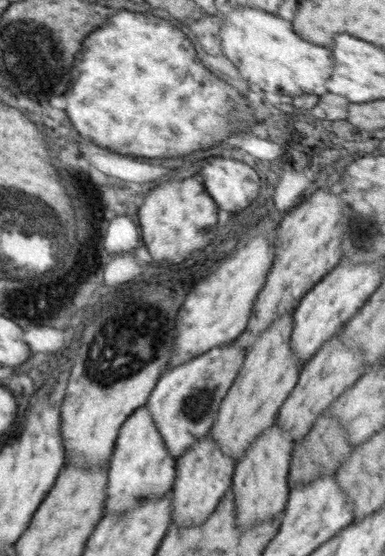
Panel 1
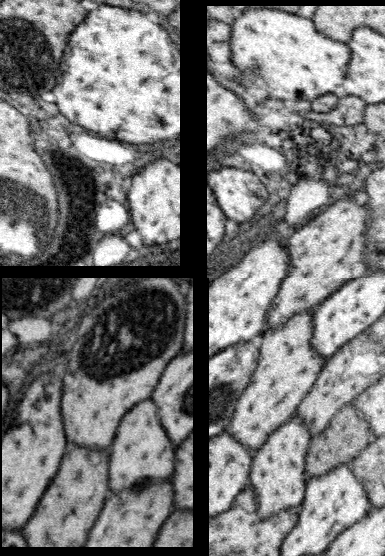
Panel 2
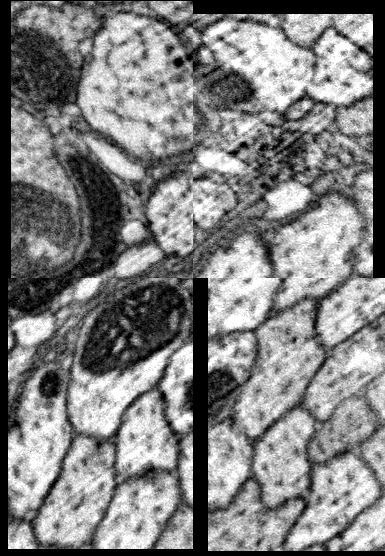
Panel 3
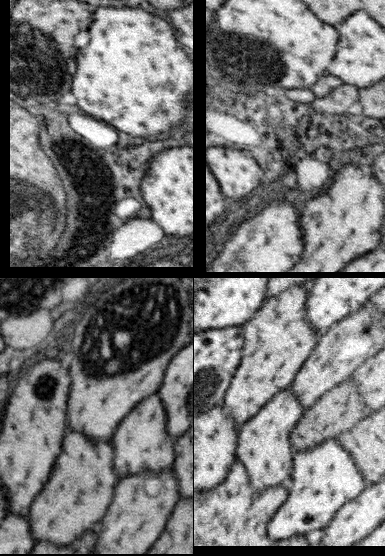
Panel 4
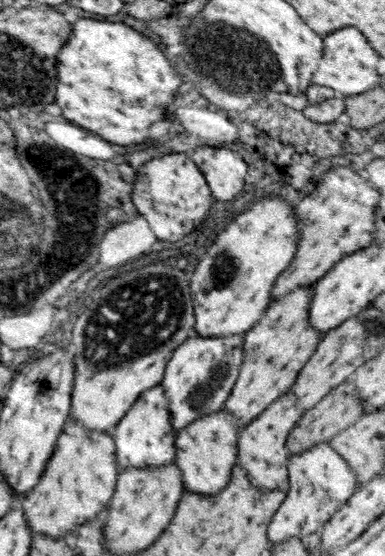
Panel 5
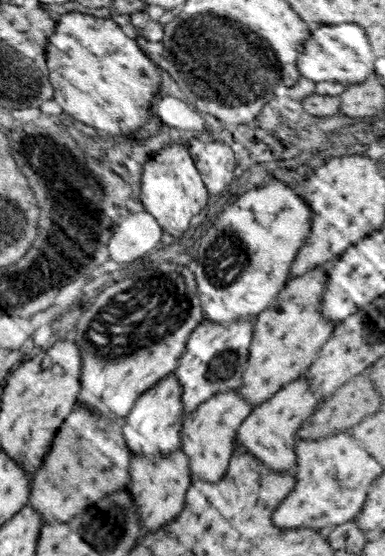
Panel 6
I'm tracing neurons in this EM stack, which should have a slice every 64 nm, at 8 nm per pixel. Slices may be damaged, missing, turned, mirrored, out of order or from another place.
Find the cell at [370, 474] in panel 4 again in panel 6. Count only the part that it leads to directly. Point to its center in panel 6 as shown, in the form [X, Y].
[384, 436]

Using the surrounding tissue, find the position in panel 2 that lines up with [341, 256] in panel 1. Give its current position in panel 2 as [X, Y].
[359, 274]

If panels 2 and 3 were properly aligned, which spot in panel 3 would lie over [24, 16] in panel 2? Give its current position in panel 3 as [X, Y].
[46, 26]

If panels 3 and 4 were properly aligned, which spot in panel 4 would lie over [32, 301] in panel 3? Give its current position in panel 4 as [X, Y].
[22, 306]

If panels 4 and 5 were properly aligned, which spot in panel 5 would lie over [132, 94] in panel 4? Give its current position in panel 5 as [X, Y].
[123, 109]

